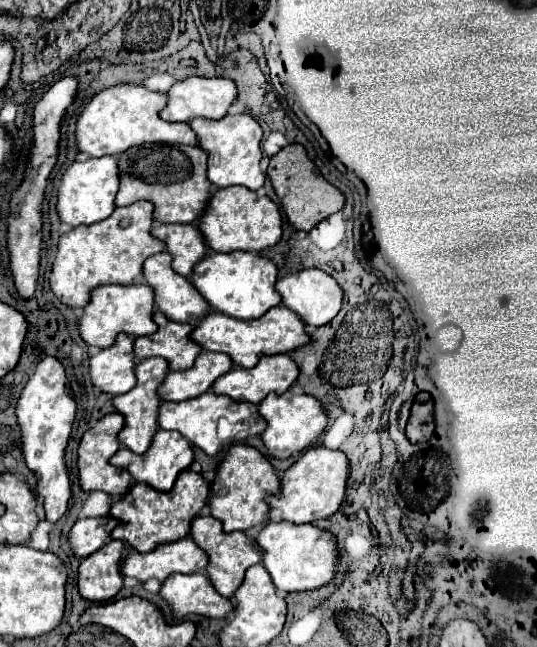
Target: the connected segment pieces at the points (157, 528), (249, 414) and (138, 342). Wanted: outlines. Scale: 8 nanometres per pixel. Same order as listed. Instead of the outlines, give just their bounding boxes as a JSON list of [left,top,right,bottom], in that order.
[[111,470,211,552],[159,392,259,456],[135,310,201,370]]

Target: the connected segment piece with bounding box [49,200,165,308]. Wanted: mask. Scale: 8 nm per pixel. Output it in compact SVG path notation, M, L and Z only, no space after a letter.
M135 202L125 208L117 208L113 216L103 222L79 226L61 234L59 250L51 270L51 290L69 308L85 308L89 304L89 294L97 286L119 284L131 286L143 280L143 262L165 250L165 244L151 236L153 228L153 202Z

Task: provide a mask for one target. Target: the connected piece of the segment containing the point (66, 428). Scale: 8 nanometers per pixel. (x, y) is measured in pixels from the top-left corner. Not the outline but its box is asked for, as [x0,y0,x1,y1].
[17,356,77,522]

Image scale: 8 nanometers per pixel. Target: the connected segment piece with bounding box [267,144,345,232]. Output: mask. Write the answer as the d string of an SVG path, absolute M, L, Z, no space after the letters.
M289 144L279 154L275 154L269 162L267 176L285 208L285 214L295 230L311 230L321 220L339 212L345 204L345 196L339 188L329 184L313 160L307 156L307 150L301 144Z

